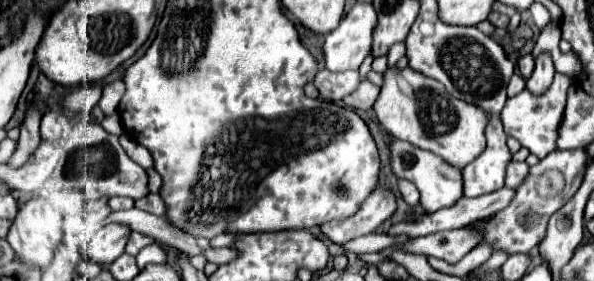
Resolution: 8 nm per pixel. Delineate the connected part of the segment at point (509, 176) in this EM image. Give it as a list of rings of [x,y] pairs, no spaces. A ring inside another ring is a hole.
[[[512,161],[508,165],[508,171],[506,171],[506,187],[512,187],[516,189],[518,185],[522,185],[522,181],[526,179],[526,173],[528,173],[528,165],[526,163],[516,163]]]

